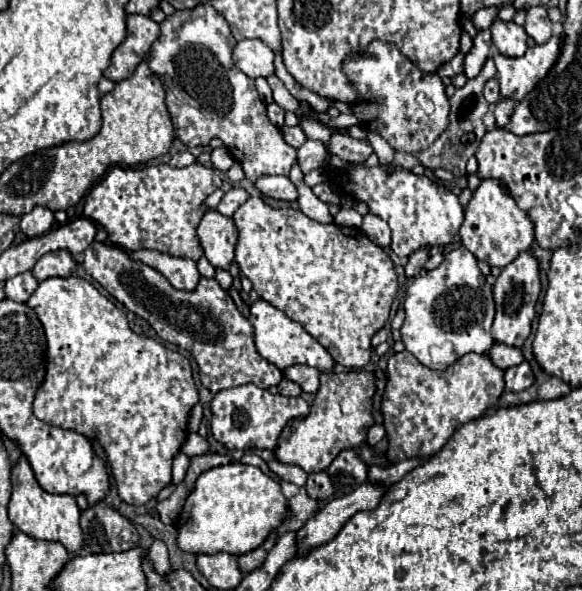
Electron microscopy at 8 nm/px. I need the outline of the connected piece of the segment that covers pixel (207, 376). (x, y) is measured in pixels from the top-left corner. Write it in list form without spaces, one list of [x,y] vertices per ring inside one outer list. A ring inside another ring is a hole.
[[[93,241],[83,251],[85,271],[123,303],[137,317],[149,321],[155,333],[193,355],[199,365],[203,387],[217,393],[227,387],[257,383],[257,387],[273,387],[283,379],[283,373],[263,359],[253,341],[253,325],[239,313],[231,295],[221,289],[215,279],[201,277],[193,291],[179,291],[153,267],[133,261],[131,255],[111,243]]]

